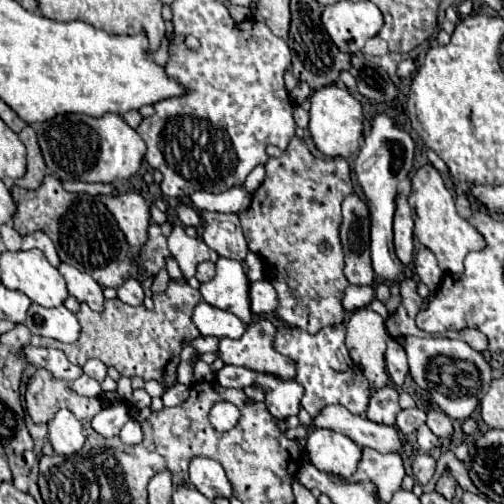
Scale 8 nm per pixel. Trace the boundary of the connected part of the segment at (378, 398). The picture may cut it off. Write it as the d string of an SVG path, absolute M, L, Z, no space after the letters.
M391 385L383 387L383 389L375 389L373 395L371 395L371 399L369 399L365 417L369 421L375 421L375 423L395 425L395 417L401 411L397 397L399 397L399 393Z

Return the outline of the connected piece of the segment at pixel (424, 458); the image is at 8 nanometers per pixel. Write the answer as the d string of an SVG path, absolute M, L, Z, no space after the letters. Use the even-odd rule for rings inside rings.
M421 453L413 461L413 475L421 485L427 485L429 479L435 475L435 467L437 467L437 459L427 453Z

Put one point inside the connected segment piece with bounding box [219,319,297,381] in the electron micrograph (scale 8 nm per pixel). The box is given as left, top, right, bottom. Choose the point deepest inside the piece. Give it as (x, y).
(254, 350)

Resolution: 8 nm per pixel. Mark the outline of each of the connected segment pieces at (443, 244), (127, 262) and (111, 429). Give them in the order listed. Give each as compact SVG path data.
M423 165L415 171L411 179L411 193L407 199L411 209L415 209L415 237L419 239L419 243L425 245L437 257L437 263L443 271L461 273L465 255L469 251L483 249L485 239L475 227L469 225L467 219L457 215L453 197L433 165Z
M47 175L37 191L25 191L21 187L13 187L13 199L17 203L17 215L13 219L15 221L13 227L19 235L29 235L35 233L37 229L43 231L55 243L59 259L63 263L73 265L79 271L91 275L103 287L117 289L129 277L143 283L149 277L159 275L159 271L165 267L171 255L167 249L167 237L171 235L173 223L165 221L163 225L157 225L151 221L147 243L139 251L139 263L143 267L143 271L139 271L139 267L129 257L127 239L119 229L117 221L113 219L113 215L109 213L109 209L93 195L87 193L77 195L65 191L53 175Z
M123 403L107 407L91 419L91 427L103 437L115 437L119 435L121 427L131 419L131 411L133 409L129 409L129 405Z

